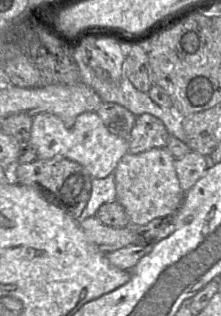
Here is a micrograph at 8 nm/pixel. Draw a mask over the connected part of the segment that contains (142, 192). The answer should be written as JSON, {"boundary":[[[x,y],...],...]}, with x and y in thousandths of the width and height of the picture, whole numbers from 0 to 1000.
{"boundary":[[[751,468],[624,487],[575,481],[543,503],[516,538],[525,636],[561,655],[593,715],[652,715],[706,690],[787,684],[837,617],[787,513],[792,500]]]}

